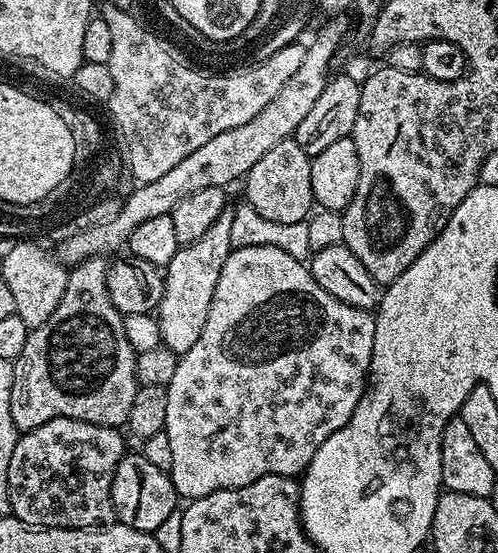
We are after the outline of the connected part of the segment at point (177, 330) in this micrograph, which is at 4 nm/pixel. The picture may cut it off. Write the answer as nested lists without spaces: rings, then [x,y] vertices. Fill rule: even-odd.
[[[226,207],[218,221],[205,231],[194,243],[177,249],[174,259],[163,270],[164,290],[154,316],[160,322],[160,340],[163,348],[171,353],[182,354],[194,347],[202,327],[206,327],[206,315],[210,315],[210,303],[214,299],[214,287],[218,287],[218,275],[226,267],[226,259],[232,254],[230,243],[230,223],[234,221],[232,209]]]

